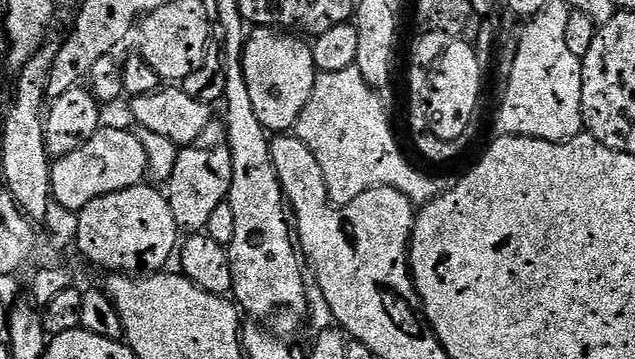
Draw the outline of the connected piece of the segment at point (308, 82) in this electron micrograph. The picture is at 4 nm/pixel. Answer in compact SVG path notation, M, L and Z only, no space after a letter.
M254 26L248 32L244 49L244 72L246 89L250 91L255 116L269 133L289 133L297 126L297 119L312 95L318 77L317 66L313 60L313 49L308 42L296 39L296 34L276 27Z

